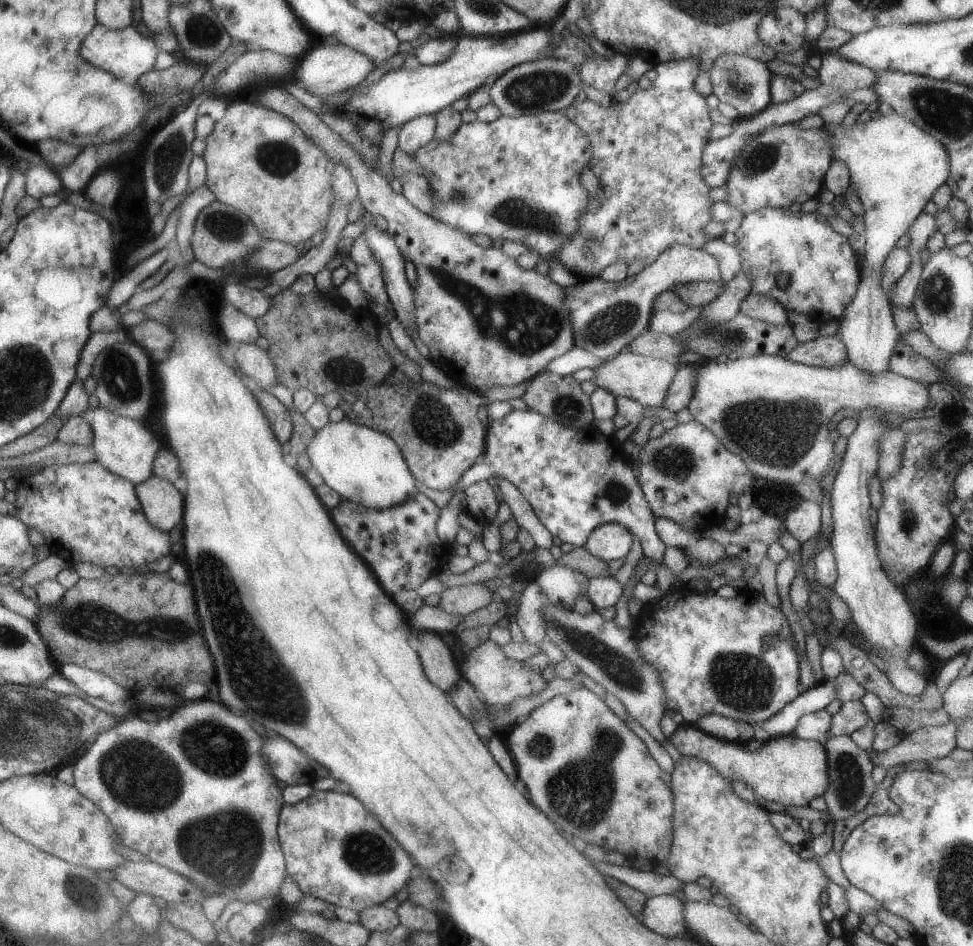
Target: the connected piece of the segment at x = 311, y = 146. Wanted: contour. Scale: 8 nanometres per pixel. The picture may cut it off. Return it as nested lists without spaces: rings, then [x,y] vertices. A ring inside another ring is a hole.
[[[246,96],[244,98],[246,100],[240,100],[240,97],[231,100],[226,114],[216,121],[214,130],[205,138],[205,184],[218,201],[250,217],[263,239],[300,247],[307,240],[312,240],[316,233],[325,232],[335,199],[332,182],[336,164],[293,120],[253,102]]]

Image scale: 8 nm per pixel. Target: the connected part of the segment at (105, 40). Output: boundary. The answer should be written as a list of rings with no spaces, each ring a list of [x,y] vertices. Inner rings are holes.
[[[97,23],[82,41],[79,51],[80,56],[96,68],[111,72],[112,75],[123,80],[138,81],[145,72],[154,69],[154,63],[160,50],[155,40],[143,36],[134,24],[119,31]]]

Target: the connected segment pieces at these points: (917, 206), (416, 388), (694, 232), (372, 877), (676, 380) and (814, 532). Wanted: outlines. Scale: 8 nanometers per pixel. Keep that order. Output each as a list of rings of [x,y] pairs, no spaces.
[[[896,112],[889,116],[882,115],[878,119],[849,125],[824,124],[822,128],[829,140],[833,162],[840,161],[847,166],[851,188],[865,208],[863,218],[866,229],[863,233],[866,239],[864,268],[862,268],[861,281],[855,297],[842,320],[838,321],[838,333],[841,334],[846,345],[849,362],[854,363],[854,366],[857,366],[862,372],[880,375],[891,370],[890,359],[894,354],[895,346],[899,343],[900,336],[893,317],[892,302],[881,285],[882,265],[887,254],[895,247],[897,240],[908,232],[910,225],[923,212],[924,206],[933,198],[938,187],[947,182],[950,174],[949,156],[943,144]]]
[[[384,382],[358,394],[358,400],[352,404],[351,412],[348,415],[346,414],[346,418],[356,424],[387,434],[392,440],[395,440],[418,484],[422,483],[428,488],[448,490],[448,488],[454,487],[459,478],[475,465],[474,460],[478,458],[478,455],[485,452],[487,429],[482,426],[482,422],[476,416],[478,408],[490,401],[522,399],[529,382],[521,382],[511,387],[493,386],[483,393],[466,389],[464,386],[443,389],[435,384],[421,382],[410,385],[410,387],[402,387]]]
[[[697,57],[682,59],[679,61],[668,61],[657,64],[654,66],[658,76],[652,82],[652,87],[646,91],[638,90],[636,94],[631,96],[629,101],[621,103],[620,101],[613,100],[610,107],[600,106],[596,102],[586,99],[579,103],[572,103],[566,108],[566,115],[572,119],[582,130],[589,136],[592,143],[593,157],[591,158],[590,168],[596,176],[601,180],[604,198],[590,197],[589,205],[581,216],[581,231],[576,233],[570,240],[567,240],[556,254],[556,260],[571,273],[578,277],[579,280],[598,277],[600,273],[611,263],[624,258],[629,265],[638,258],[647,258],[647,261],[652,264],[655,258],[665,249],[674,245],[686,245],[695,249],[700,249],[701,246],[710,239],[710,236],[704,230],[705,226],[712,222],[710,216],[710,207],[713,201],[708,197],[708,192],[711,188],[706,184],[706,181],[701,175],[702,155],[704,147],[710,142],[708,139],[708,132],[714,125],[711,116],[709,115],[709,106],[706,103],[706,97],[702,96],[699,92],[694,90],[694,79],[698,76],[701,70],[699,59]]]
[[[314,790],[312,796],[296,804],[285,802],[279,814],[277,833],[284,851],[287,874],[303,894],[357,913],[374,905],[382,905],[395,896],[410,880],[410,872],[416,865],[394,836],[390,836],[390,832],[386,832],[362,802],[351,794]]]
[[[680,364],[678,366],[661,406],[677,413],[690,404],[695,387],[695,378],[697,377],[695,370],[694,365]]]
[[[802,499],[802,502],[790,511],[785,520],[785,528],[800,543],[815,539],[820,534],[820,505]]]

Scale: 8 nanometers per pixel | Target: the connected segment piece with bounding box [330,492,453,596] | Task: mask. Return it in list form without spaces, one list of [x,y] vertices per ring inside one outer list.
[[[414,493],[387,509],[373,509],[343,498],[330,513],[340,534],[369,566],[390,596],[400,590],[420,588],[428,578],[445,570],[453,552],[452,546],[440,540],[436,533],[440,509],[424,493]]]

